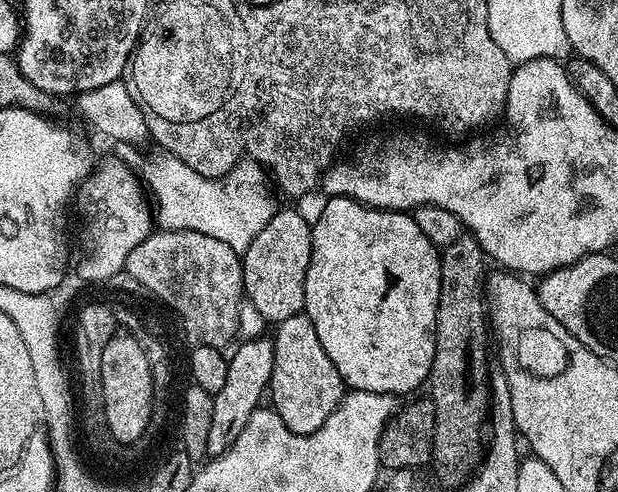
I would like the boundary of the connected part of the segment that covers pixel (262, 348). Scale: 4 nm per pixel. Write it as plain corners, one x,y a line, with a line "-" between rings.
266,336
242,340
233,347
233,350
234,355
231,353
228,358
228,377
224,380
224,388
220,388
220,392
213,394
212,428
208,432
206,449
207,455
210,456
228,452
228,448
236,444
240,432
244,432
244,427
248,424
248,416
252,416
252,412
260,409
270,389
274,359
273,341

